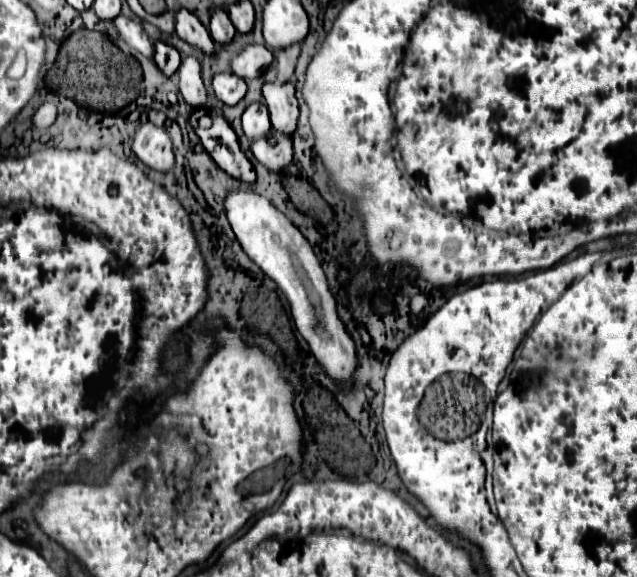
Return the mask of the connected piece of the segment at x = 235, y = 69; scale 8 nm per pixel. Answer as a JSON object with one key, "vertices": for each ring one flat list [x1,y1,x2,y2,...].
{"vertices":[[246,45,238,55,232,57,230,61,230,67,232,67,232,73,242,77,242,79,252,79,252,77,258,77,264,67,268,67,272,63,272,53,268,47,264,45]]}

